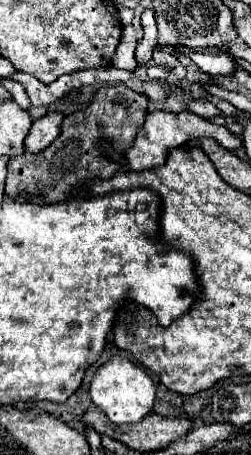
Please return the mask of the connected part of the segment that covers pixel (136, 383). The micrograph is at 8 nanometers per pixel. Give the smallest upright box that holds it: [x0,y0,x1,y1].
[91,354,155,424]

